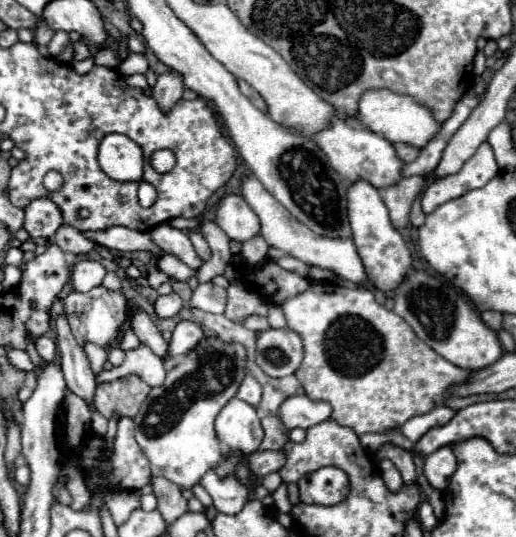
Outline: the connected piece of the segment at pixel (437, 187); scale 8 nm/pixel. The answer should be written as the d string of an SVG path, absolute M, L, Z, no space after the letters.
M485 141L479 145L475 155L463 163L459 173L447 177L435 177L421 195L423 213L435 211L439 205L465 195L471 189L483 187L499 173L491 145Z

